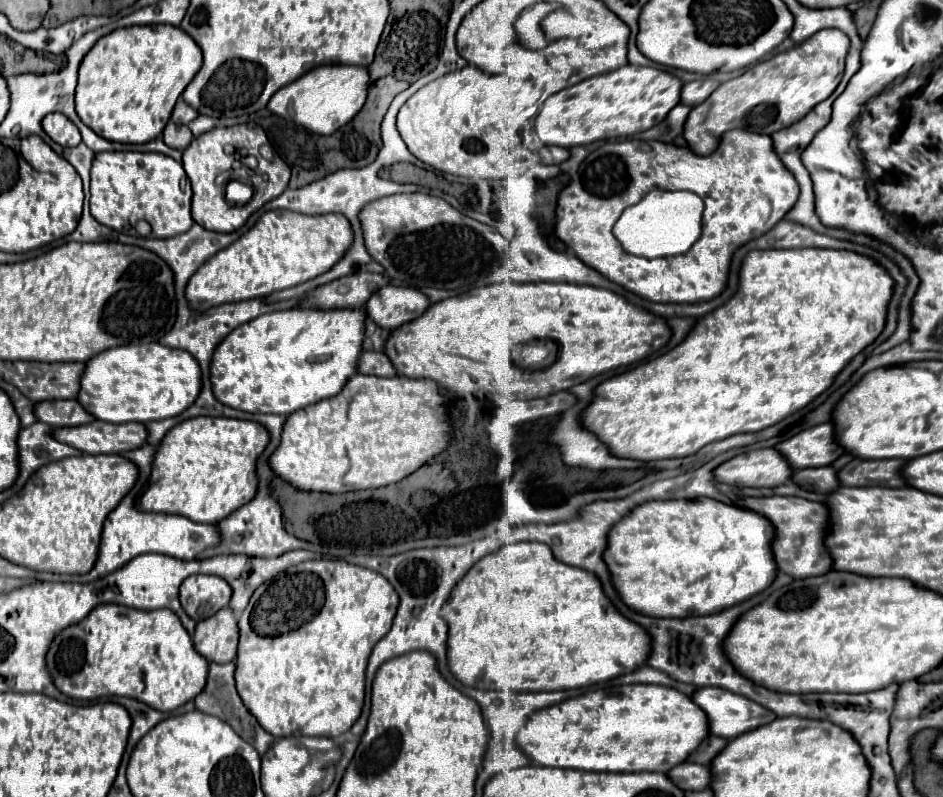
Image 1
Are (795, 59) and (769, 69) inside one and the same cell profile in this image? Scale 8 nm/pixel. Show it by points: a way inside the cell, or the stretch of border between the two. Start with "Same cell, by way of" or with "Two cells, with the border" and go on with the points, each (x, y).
Same cell, by way of (775, 71)

